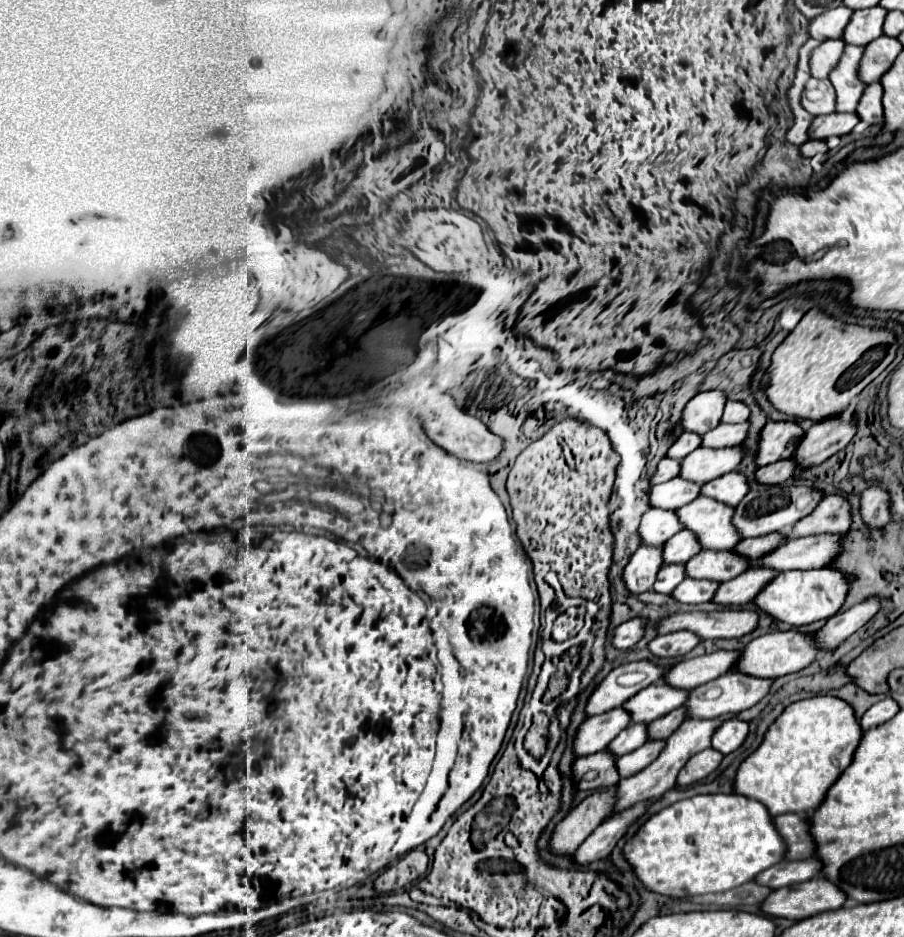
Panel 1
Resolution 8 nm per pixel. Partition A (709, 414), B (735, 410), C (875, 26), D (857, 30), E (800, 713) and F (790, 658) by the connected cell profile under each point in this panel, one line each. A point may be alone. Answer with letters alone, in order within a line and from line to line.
A
B
C D
E
F

